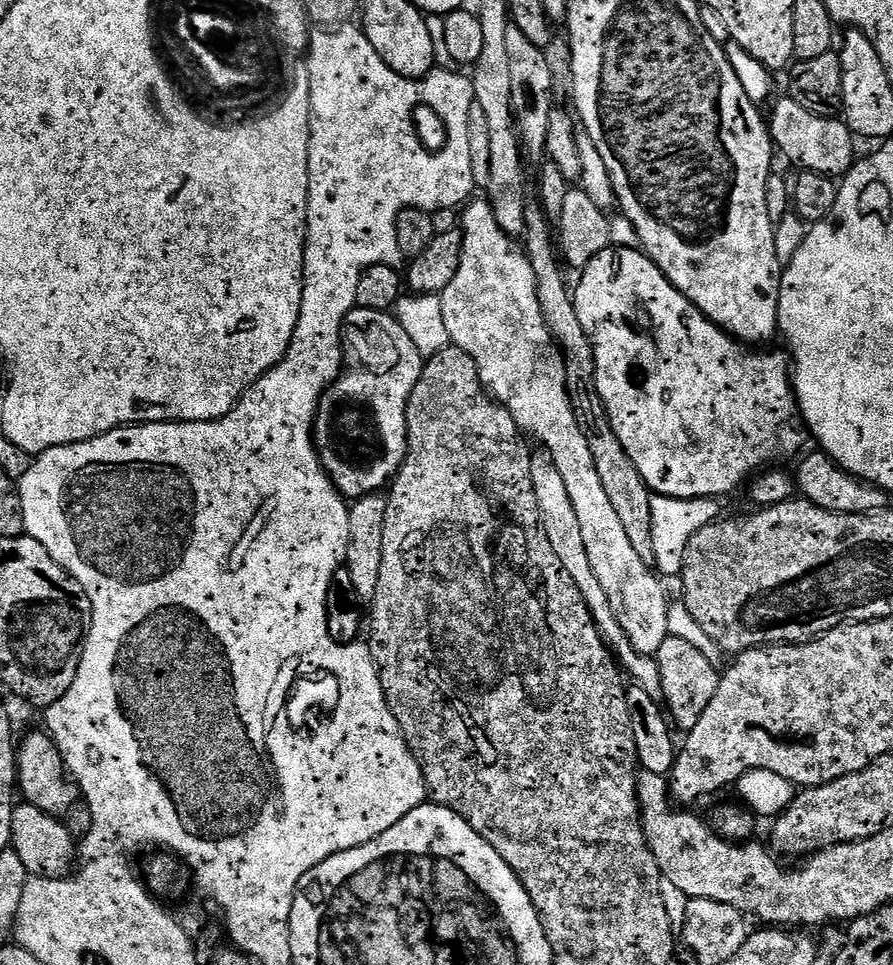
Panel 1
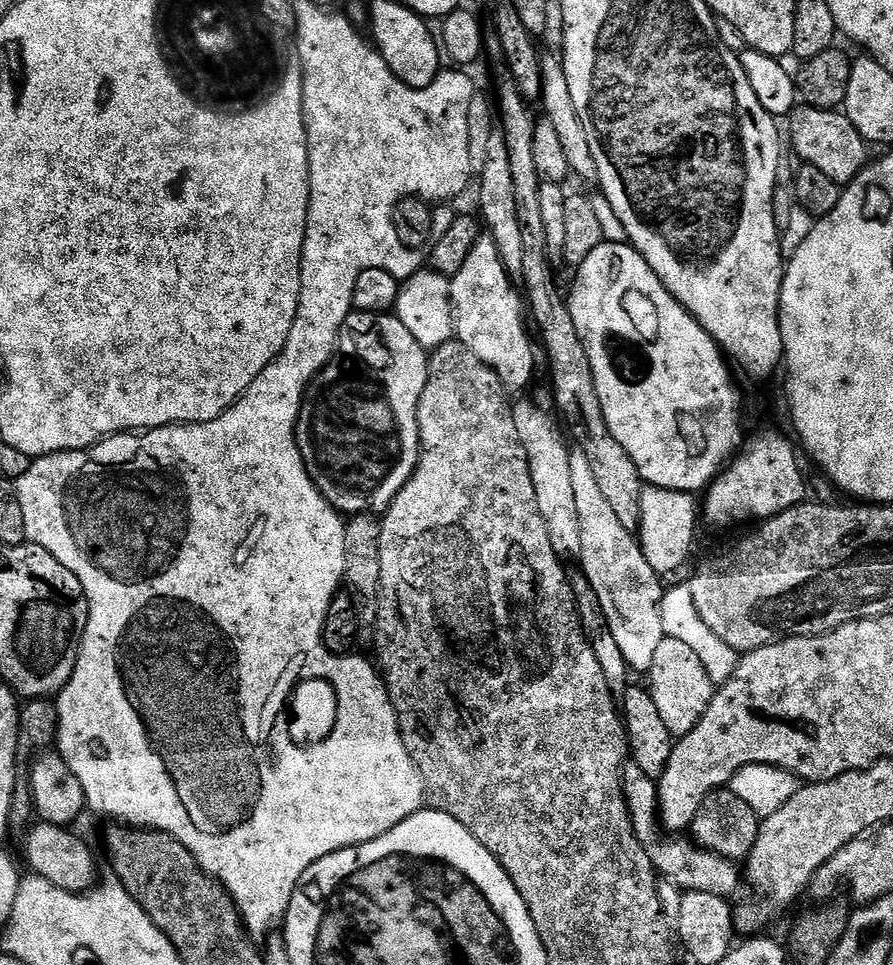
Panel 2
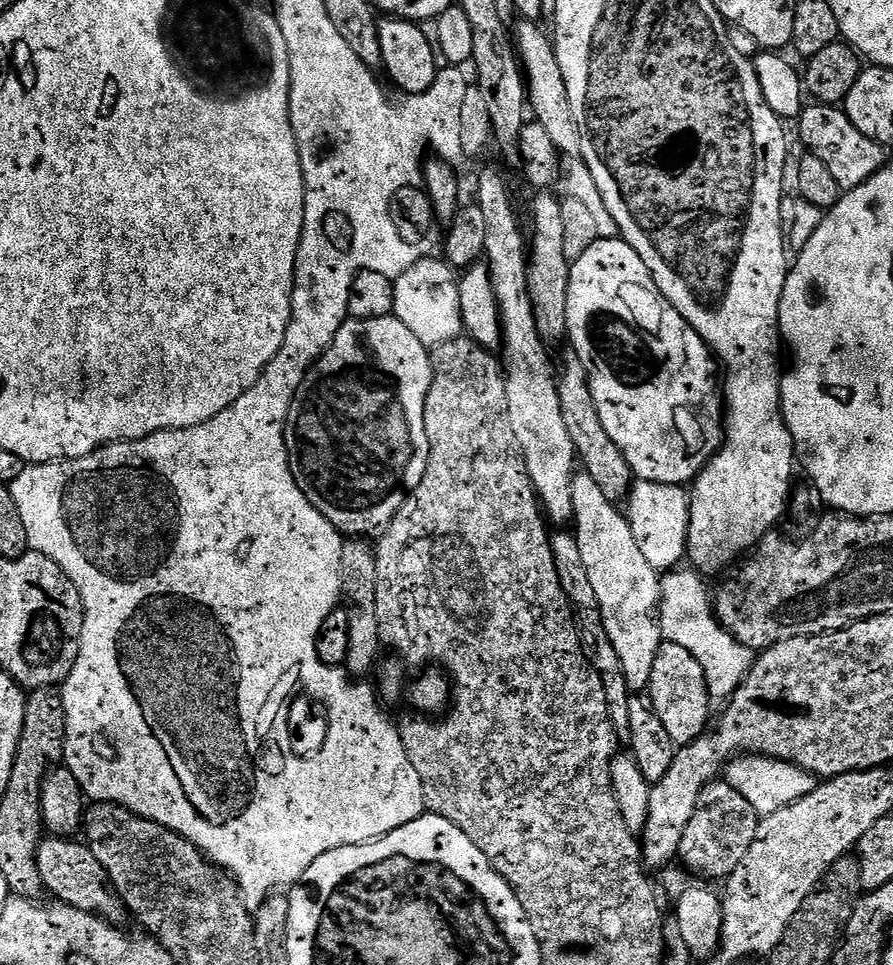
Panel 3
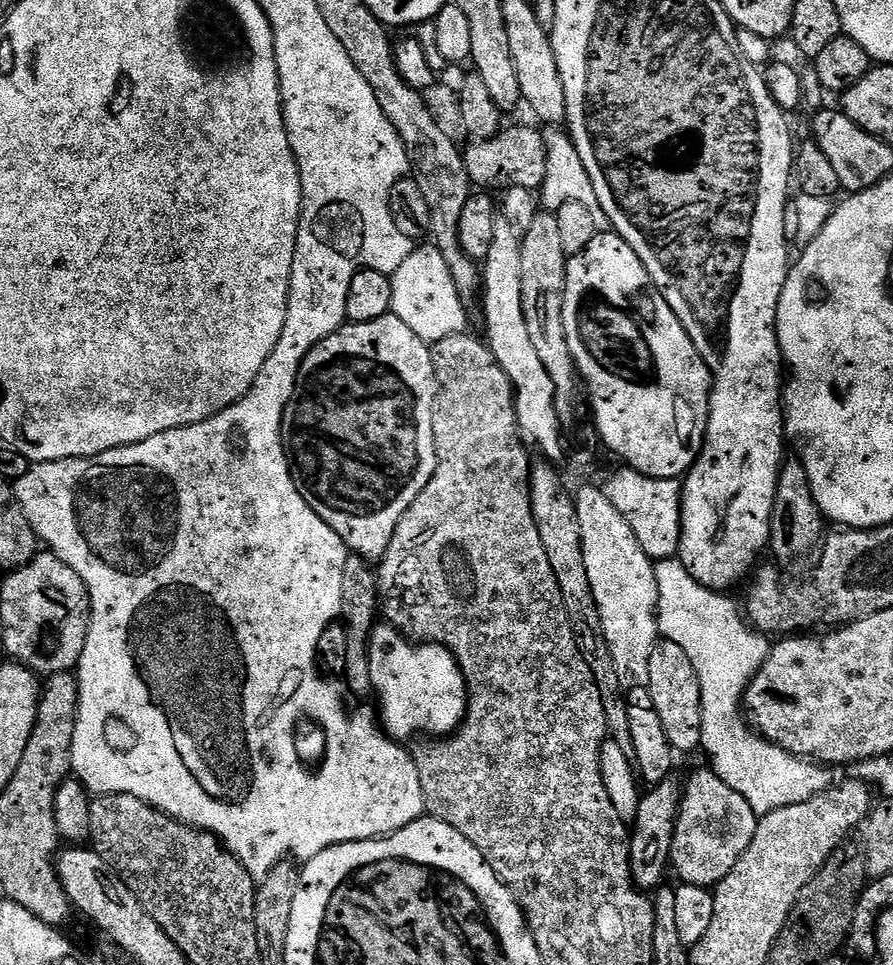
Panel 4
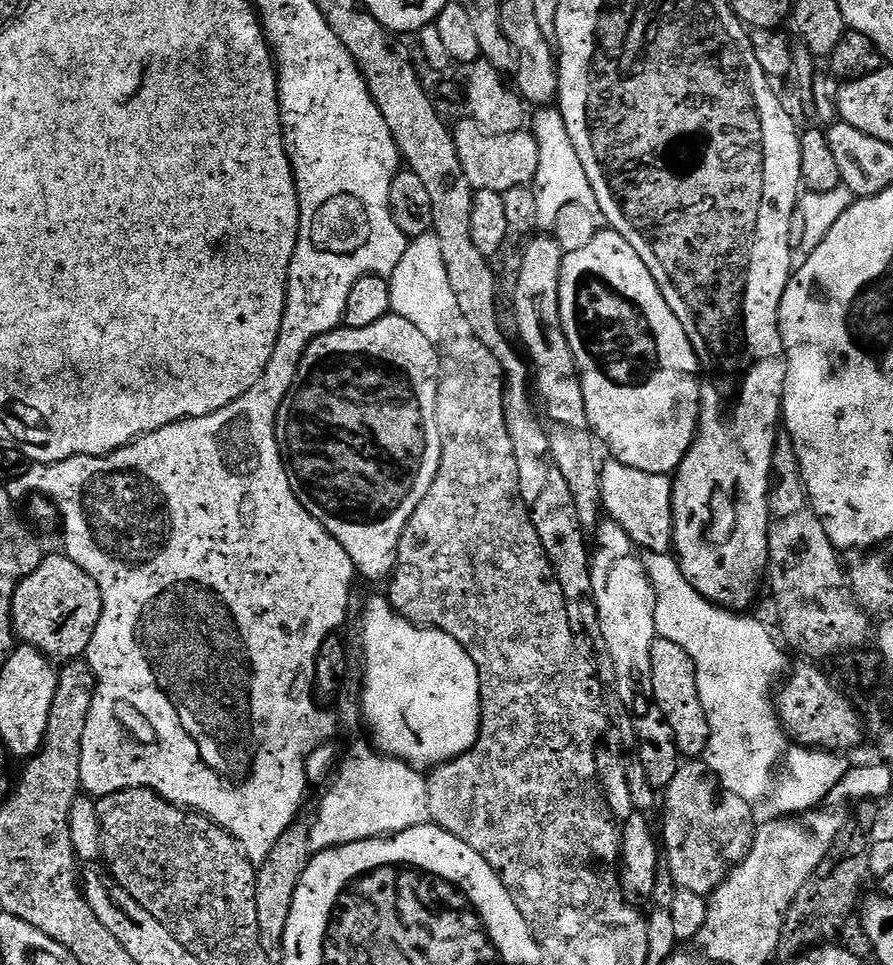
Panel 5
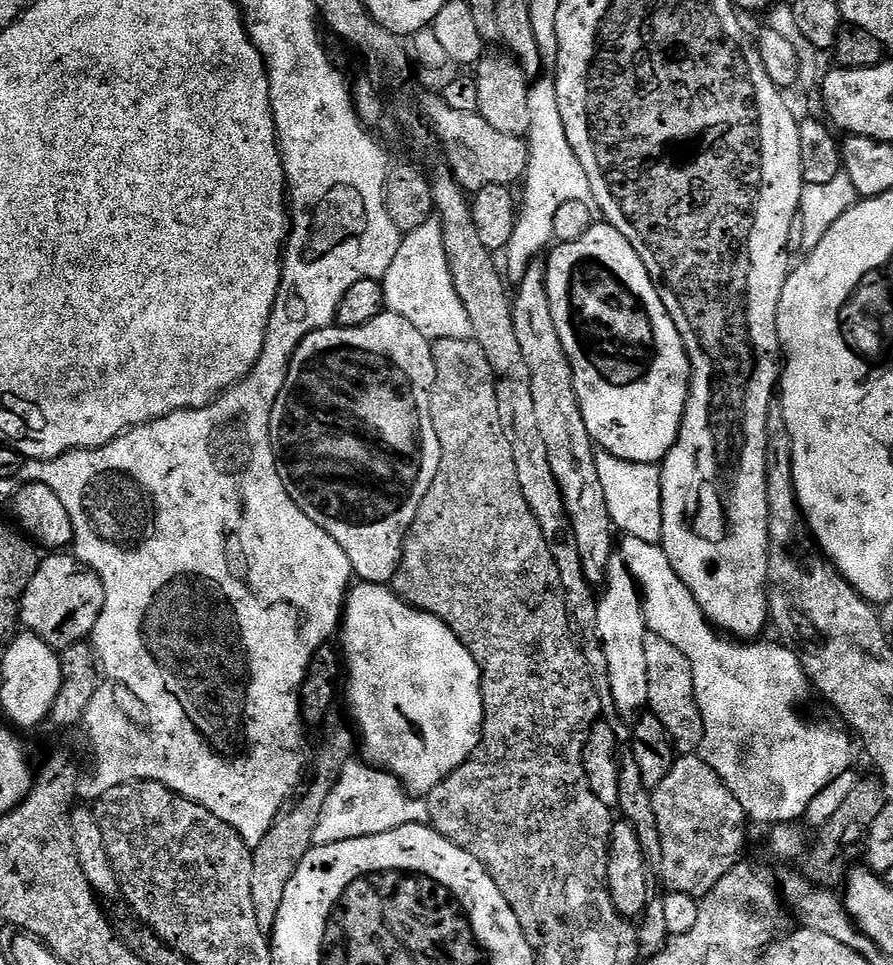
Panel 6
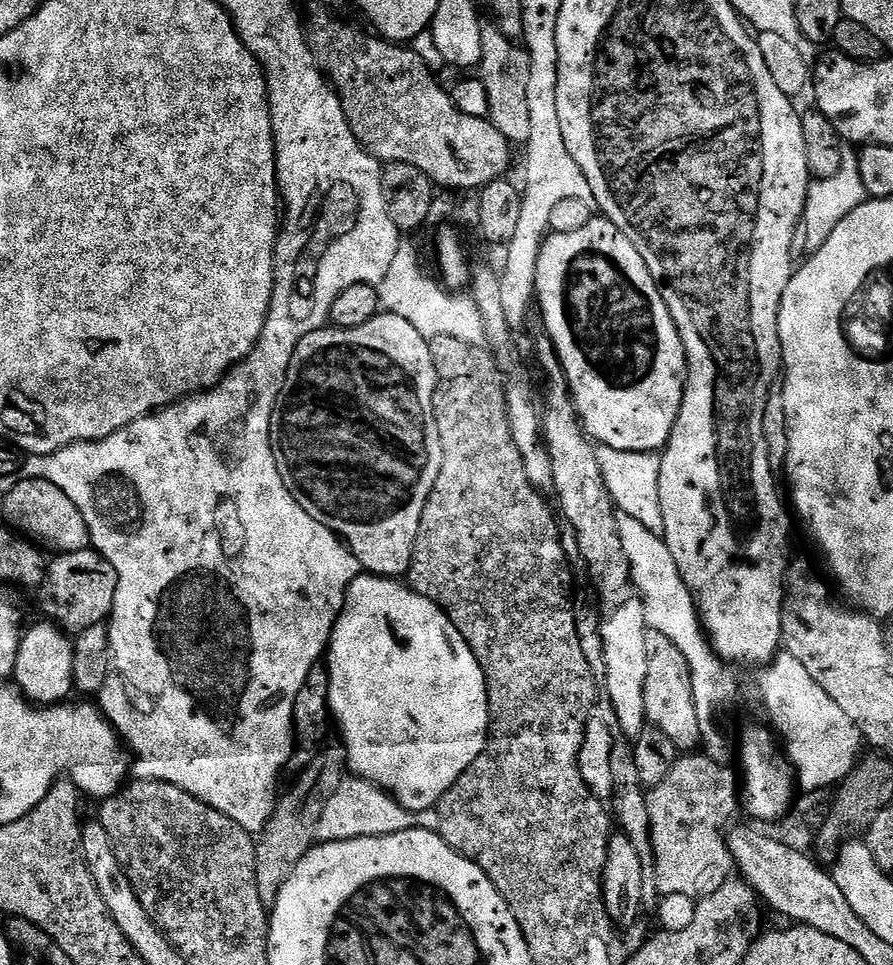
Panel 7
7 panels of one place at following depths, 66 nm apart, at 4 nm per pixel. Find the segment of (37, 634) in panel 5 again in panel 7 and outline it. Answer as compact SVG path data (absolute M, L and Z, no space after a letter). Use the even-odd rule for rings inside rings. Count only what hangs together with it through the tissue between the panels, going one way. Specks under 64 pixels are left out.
M91 547L84 548L78 553L62 553L49 563L48 571L44 577L43 584L38 589L40 595L40 604L44 607L44 612L49 621L55 624L57 628L68 634L79 634L84 632L90 626L105 623L112 615L112 607L116 601L116 587L118 578L114 566L106 562L100 553Z

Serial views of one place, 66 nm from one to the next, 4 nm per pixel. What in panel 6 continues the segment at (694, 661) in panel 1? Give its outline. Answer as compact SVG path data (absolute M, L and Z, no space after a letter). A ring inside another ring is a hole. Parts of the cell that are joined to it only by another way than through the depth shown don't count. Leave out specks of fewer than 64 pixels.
M649 632L646 638L646 670L650 674L648 708L651 715L657 716L662 726L666 726L680 756L699 753L704 741L704 723L694 698L694 670L690 670L686 654L671 642L666 642L666 638Z

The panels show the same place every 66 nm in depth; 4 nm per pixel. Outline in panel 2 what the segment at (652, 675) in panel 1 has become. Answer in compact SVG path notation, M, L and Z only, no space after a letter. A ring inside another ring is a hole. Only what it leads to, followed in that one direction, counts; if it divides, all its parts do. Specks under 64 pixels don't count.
M517 403L512 413L514 414L514 427L518 430L518 438L530 462L530 478L534 482L534 495L538 498L538 510L542 513L542 522L546 522L546 534L550 534L550 546L554 546L554 550L562 558L579 557L582 550L582 534L580 533L582 522L578 522L578 502L574 502L574 481L570 475L572 452L569 441L561 425L559 423L556 425L542 409L535 408L532 404L519 405Z

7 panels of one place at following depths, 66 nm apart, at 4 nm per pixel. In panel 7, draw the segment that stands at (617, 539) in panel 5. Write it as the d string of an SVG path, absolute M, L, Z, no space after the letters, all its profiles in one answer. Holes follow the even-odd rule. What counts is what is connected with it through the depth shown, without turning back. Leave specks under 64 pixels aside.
M629 598L627 602L620 608L615 609L611 613L613 616L603 621L600 625L600 639L599 643L604 644L604 676L602 672L602 684L608 687L608 696L612 699L612 708L616 711L616 720L615 723L621 724L623 730L621 730L625 735L632 736L639 732L645 725L648 724L648 715L646 714L646 633L649 632L648 623L646 622L646 614L644 613L643 603L639 599Z

